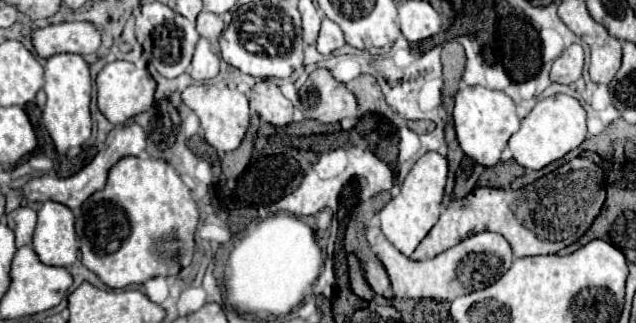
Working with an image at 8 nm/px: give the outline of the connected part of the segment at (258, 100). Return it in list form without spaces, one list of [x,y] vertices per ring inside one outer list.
[[[269,79],[255,83],[251,89],[251,109],[271,125],[289,125],[293,121],[293,105]]]

